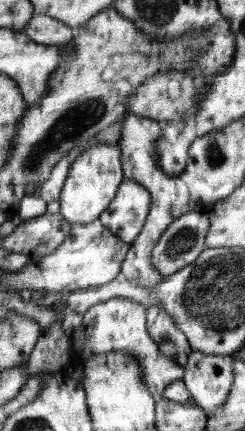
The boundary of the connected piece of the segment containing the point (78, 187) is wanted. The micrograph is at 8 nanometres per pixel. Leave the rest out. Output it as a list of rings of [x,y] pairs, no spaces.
[[[99,142],[90,149],[85,150],[74,164],[65,178],[65,185],[60,196],[59,213],[71,223],[88,224],[99,220],[104,212],[111,206],[119,187],[125,180],[122,165],[122,146],[117,142]]]

